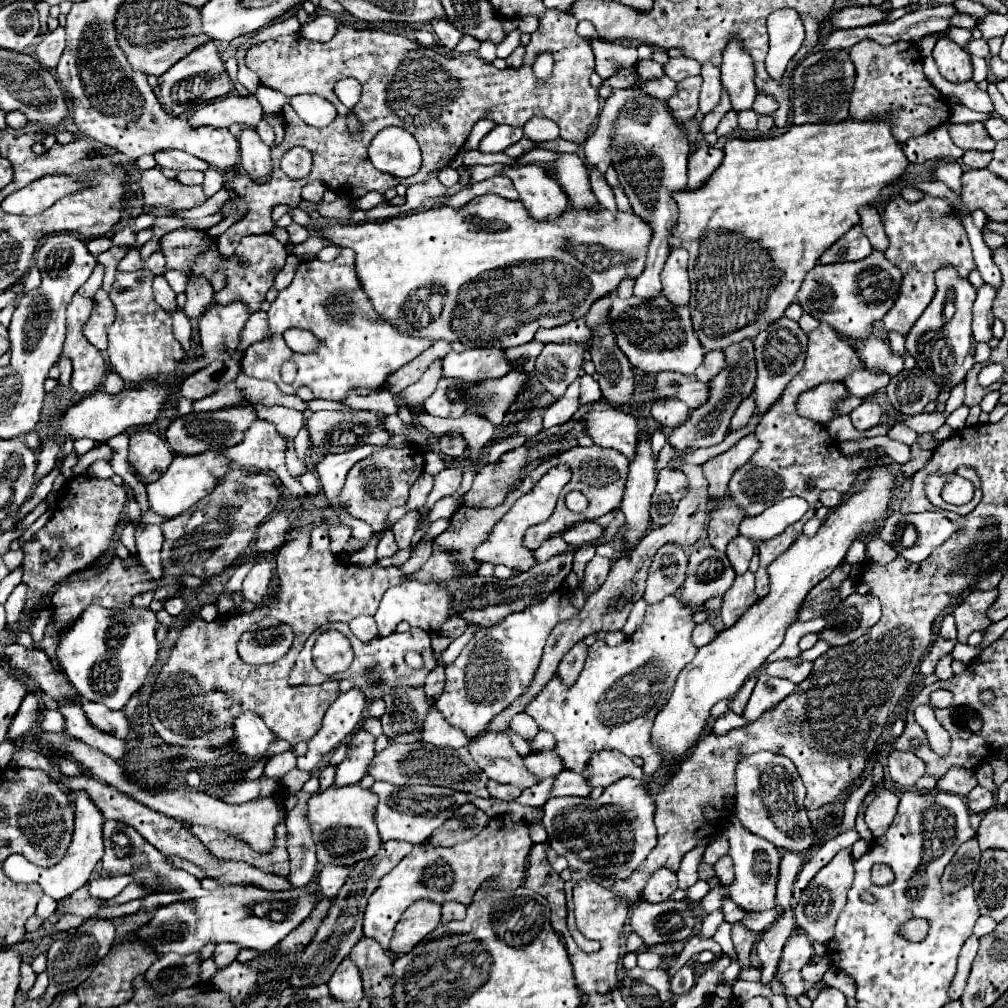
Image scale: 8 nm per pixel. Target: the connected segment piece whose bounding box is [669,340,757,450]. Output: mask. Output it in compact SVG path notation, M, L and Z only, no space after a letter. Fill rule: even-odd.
M743 340L741 344L731 344L729 348L723 350L725 358L727 358L727 368L723 372L719 372L709 384L711 384L711 396L709 402L697 410L691 412L691 416L687 418L685 424L677 426L671 436L669 436L669 446L675 450L697 450L697 448L705 448L705 446L715 446L719 444L725 434L729 432L729 420L733 416L733 412L737 410L737 406L741 404L741 400L745 400L755 386L755 354L753 354L753 342L751 340Z

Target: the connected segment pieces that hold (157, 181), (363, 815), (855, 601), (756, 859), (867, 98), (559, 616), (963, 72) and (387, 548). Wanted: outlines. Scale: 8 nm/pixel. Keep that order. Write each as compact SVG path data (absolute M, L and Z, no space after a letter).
M159 168L145 170L139 180L143 188L143 202L149 208L195 208L205 202L201 186L185 186L179 180L169 180Z
M331 786L321 794L309 798L309 824L317 844L317 860L321 864L353 866L361 860L373 858L381 848L381 836L375 826L377 794L373 790L355 786Z
M853 592L847 596L837 612L829 614L829 626L819 638L829 640L831 646L845 646L863 636L881 618L881 604L871 594Z
M735 816L729 818L729 824L723 830L723 836L727 836L729 844L731 844L729 856L733 858L733 864L735 864L735 880L733 880L733 884L725 886L723 890L709 892L701 900L705 914L721 910L723 898L733 900L745 912L763 912L763 910L775 908L775 888L777 888L777 880L779 880L779 862L781 862L779 850L771 842L767 842L759 836L753 836L751 832L745 832L745 828L741 828L741 822Z
M861 40L851 48L851 60L857 68L855 92L849 106L853 120L891 120L893 136L899 144L905 144L909 138L923 136L949 122L951 106L945 102L945 96L925 78L923 56L915 44L895 42L881 46L873 40Z
M557 586L545 600L509 614L501 624L491 626L489 630L479 630L463 648L459 658L445 666L447 682L435 706L445 714L449 724L461 728L469 738L473 738L529 688L551 630L559 622L577 614L577 608L569 602L565 592L565 586Z
M939 38L933 48L933 60L941 76L949 82L967 82L973 76L971 56L949 38Z
M385 530L383 532L383 538L381 538L379 546L377 546L377 556L379 558L387 558L387 556L393 556L397 550L399 548L397 548L397 542L393 538L393 532L391 530Z

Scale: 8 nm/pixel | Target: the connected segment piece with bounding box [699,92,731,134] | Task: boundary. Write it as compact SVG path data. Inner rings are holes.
M723 92L721 102L719 102L719 104L709 112L709 114L705 114L705 120L699 124L699 126L701 126L701 132L705 132L705 134L715 132L715 130L717 130L717 126L719 126L719 122L721 122L721 118L723 118L729 110L731 110L729 94L727 94L727 92Z

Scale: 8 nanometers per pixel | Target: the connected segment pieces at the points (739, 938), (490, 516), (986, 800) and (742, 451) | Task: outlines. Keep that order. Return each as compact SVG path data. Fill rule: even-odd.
M735 922L733 924L733 944L735 944L735 950L737 950L737 956L739 956L739 962L742 964L742 968L752 967L749 956L753 944L757 942L757 938L759 938L759 934L747 930L741 922Z
M545 462L545 464L541 464L539 468L535 468L535 472L533 472L529 478L523 480L521 488L515 490L515 492L511 492L511 494L507 496L507 500L505 500L501 506L497 506L497 508L491 508L491 510L487 510L487 508L479 508L479 510L477 510L477 508L465 508L465 506L461 506L461 508L453 514L453 518L451 518L451 526L449 526L441 536L435 538L435 544L441 546L441 548L447 548L447 550L451 550L451 552L455 552L455 556L463 562L463 566L465 566L469 572L475 572L475 570L477 570L477 564L475 564L475 560L473 560L473 550L475 550L481 542L485 542L485 540L489 538L489 534L491 534L495 522L501 520L501 516L505 516L505 514L511 510L513 502L515 502L521 494L527 494L527 492L539 482L539 478L547 472L547 466L555 466L555 464L559 464L559 462L551 462L551 464Z
M977 786L969 796L967 796L967 806L973 814L981 814L993 806L993 794L981 786Z
M749 434L749 436L741 438L733 448L729 448L725 454L719 454L713 460L709 460L707 464L703 464L705 476L709 480L709 500L721 502L725 498L727 484L729 484L733 472L739 466L743 466L753 456L753 452L757 452L757 448L759 448L757 436Z

